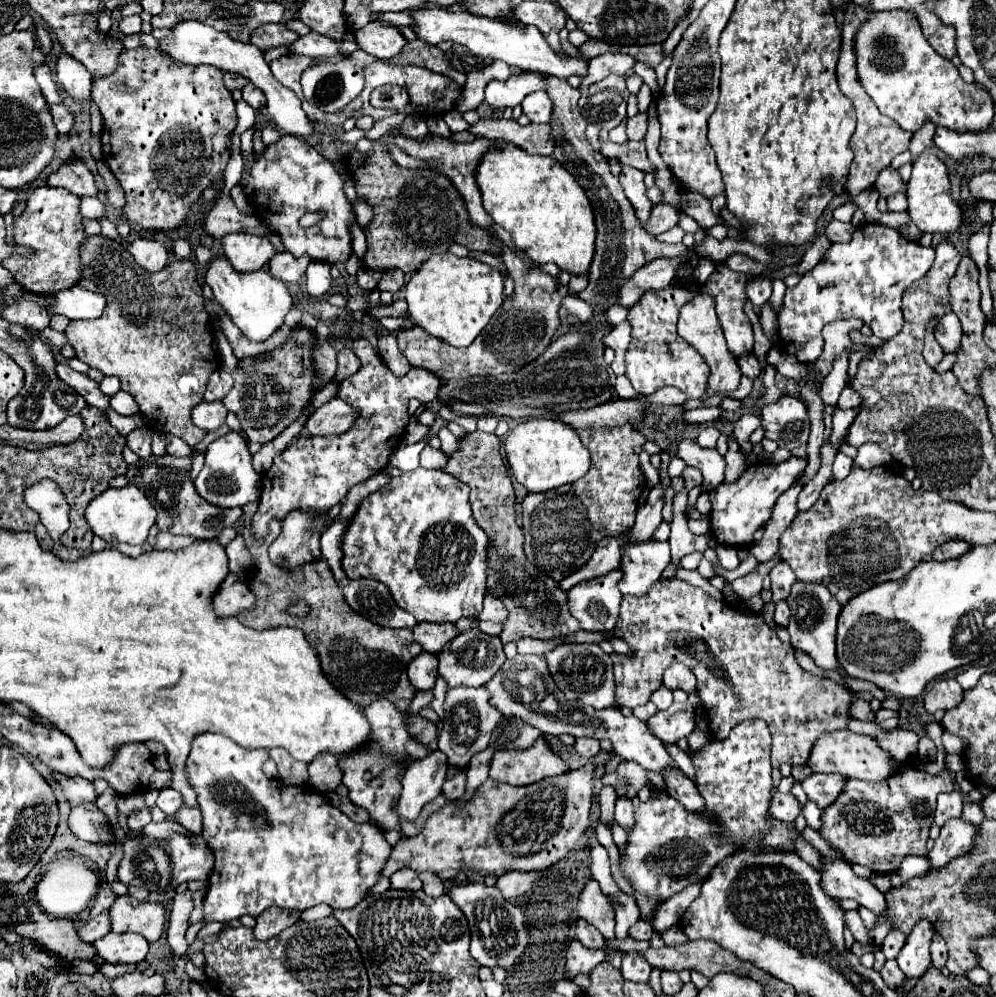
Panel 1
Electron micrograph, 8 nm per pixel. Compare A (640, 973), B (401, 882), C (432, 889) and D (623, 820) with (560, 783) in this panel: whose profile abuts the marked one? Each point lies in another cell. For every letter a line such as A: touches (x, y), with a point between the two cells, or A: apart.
A: apart
B: touches (405, 867)
C: touches (428, 870)
D: apart

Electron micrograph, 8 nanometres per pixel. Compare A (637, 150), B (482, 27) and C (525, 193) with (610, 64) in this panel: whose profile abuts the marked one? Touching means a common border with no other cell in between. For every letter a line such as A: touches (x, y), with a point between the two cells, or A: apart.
A: apart
B: touches (587, 69)
C: apart

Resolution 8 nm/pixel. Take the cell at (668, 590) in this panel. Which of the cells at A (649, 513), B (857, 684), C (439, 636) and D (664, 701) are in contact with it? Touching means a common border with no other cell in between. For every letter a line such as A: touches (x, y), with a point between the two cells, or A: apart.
A: apart
B: touches (849, 688)
C: apart
D: touches (655, 690)

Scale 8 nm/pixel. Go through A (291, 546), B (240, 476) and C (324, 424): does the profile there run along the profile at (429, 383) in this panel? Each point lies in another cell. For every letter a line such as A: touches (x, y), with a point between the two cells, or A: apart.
A: touches (303, 511)
B: touches (260, 488)
C: touches (346, 430)

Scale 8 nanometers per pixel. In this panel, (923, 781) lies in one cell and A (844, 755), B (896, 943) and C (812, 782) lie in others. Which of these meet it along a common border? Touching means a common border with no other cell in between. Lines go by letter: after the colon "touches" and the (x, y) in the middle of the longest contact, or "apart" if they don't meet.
A: touches (875, 783)
B: apart
C: touches (836, 796)

